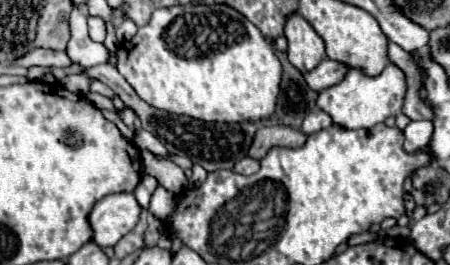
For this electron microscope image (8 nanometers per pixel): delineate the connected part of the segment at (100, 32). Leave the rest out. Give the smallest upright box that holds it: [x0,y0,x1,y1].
[88,17,106,43]

